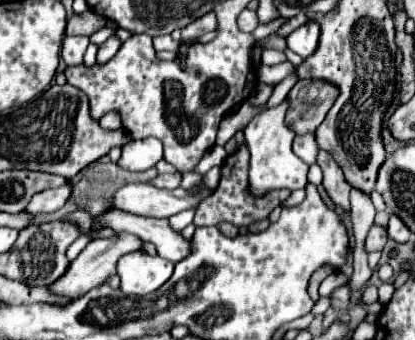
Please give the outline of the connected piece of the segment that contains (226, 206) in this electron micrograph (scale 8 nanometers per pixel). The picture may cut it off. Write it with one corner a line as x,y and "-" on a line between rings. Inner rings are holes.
239,146
233,154
229,154
221,166
221,182
219,186
213,190
211,196
207,196
203,202
199,202
197,206
197,212
195,212
195,226
215,226
215,224
221,224
221,222
231,222
235,226
249,226
251,222
257,222
257,220
263,220
269,216
269,212
277,206
281,206
291,190
287,188
281,188
281,190
271,190
263,196
253,196
249,192
249,150
247,146

